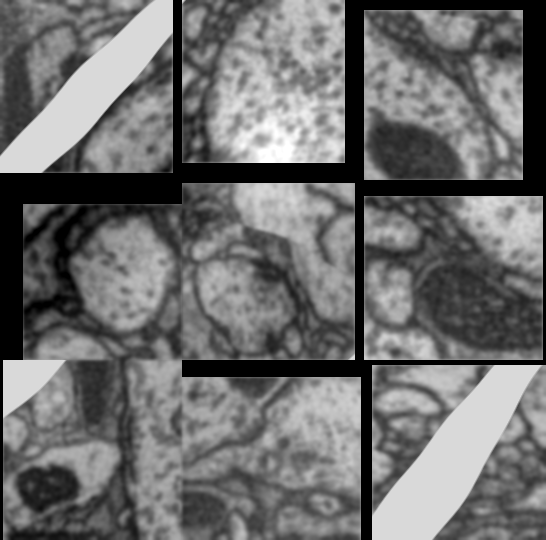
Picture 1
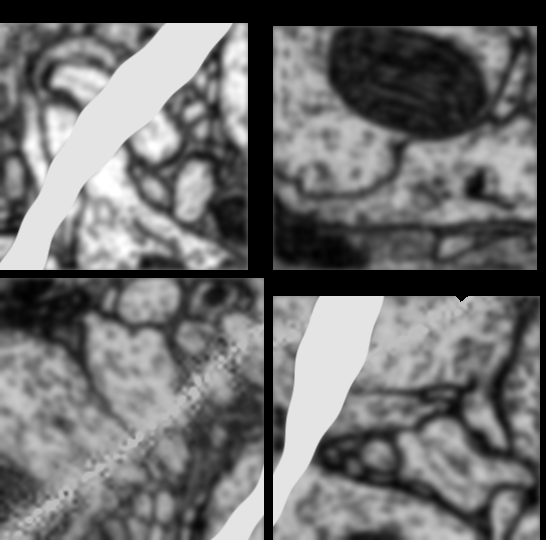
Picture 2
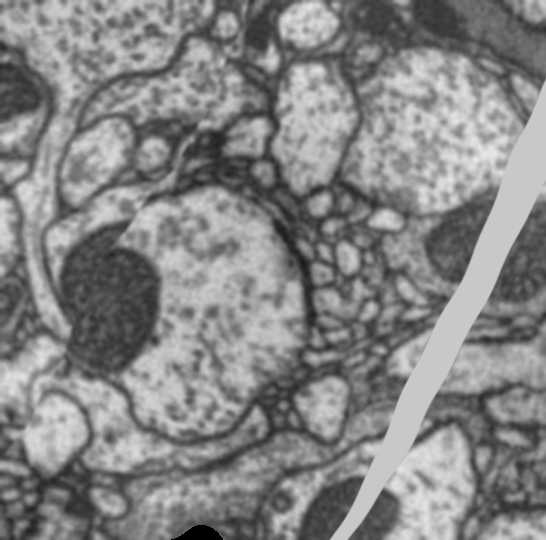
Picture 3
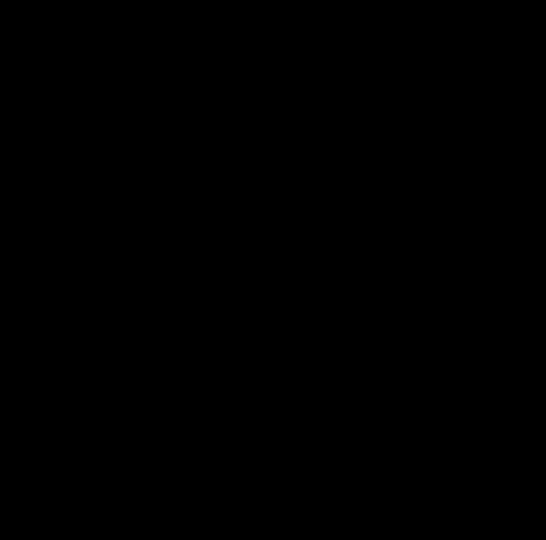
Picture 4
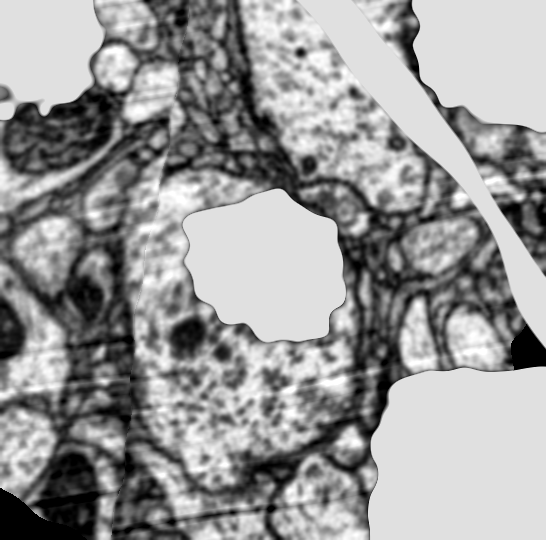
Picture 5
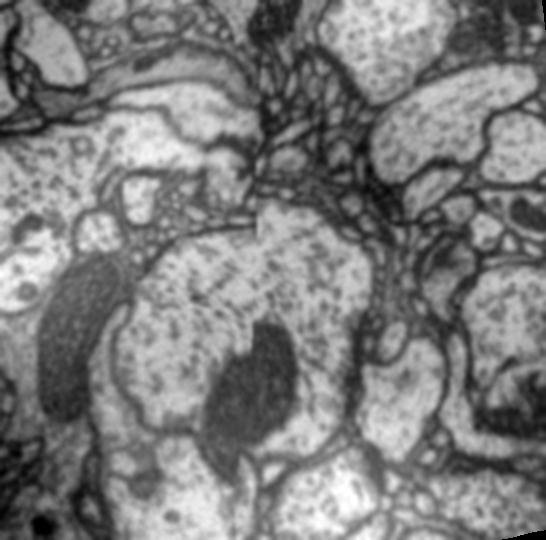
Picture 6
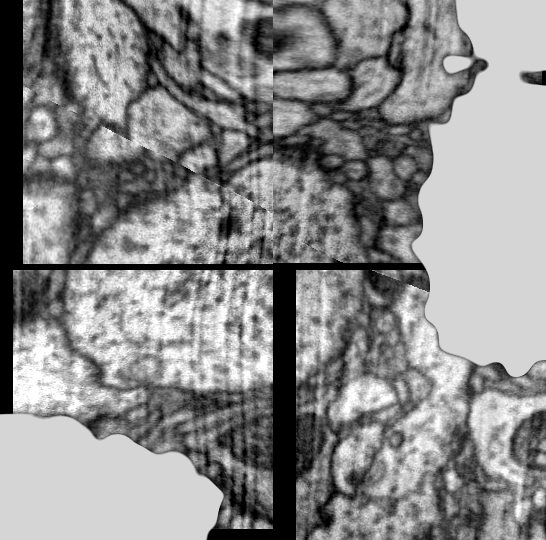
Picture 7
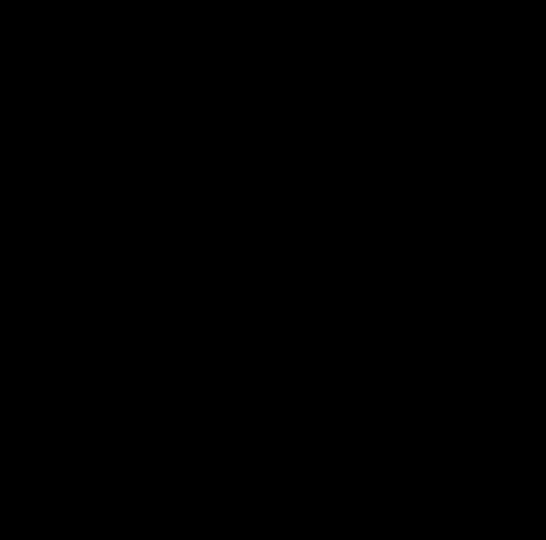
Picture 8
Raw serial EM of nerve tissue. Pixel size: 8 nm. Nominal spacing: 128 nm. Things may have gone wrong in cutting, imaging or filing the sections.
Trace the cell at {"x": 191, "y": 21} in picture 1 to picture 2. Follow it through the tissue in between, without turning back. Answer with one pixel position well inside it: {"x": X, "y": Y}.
{"x": 165, "y": 512}

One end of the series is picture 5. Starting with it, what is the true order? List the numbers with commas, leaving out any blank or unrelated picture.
5, 7, 1, 6, 2, 3

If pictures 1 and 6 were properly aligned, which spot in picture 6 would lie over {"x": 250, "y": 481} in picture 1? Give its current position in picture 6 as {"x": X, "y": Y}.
{"x": 108, "y": 445}

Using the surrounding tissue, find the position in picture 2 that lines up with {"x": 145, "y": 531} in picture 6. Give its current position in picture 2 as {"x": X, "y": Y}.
{"x": 503, "y": 200}

